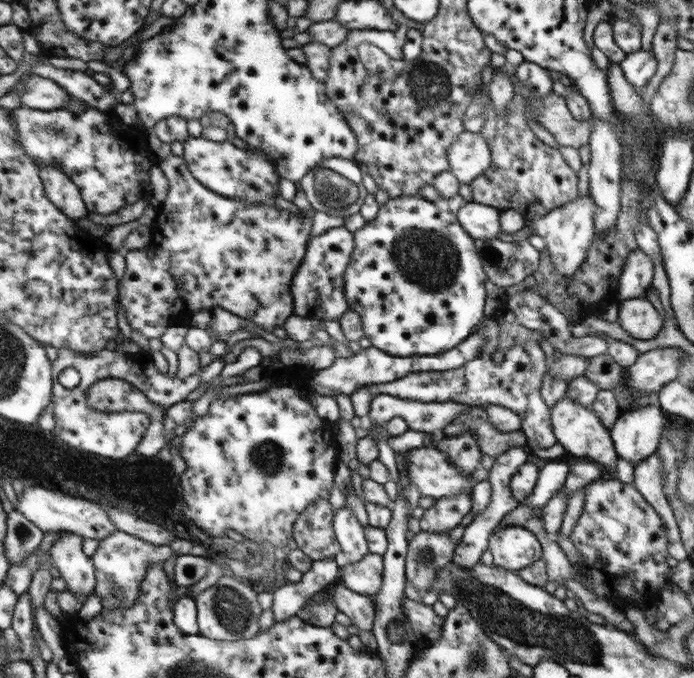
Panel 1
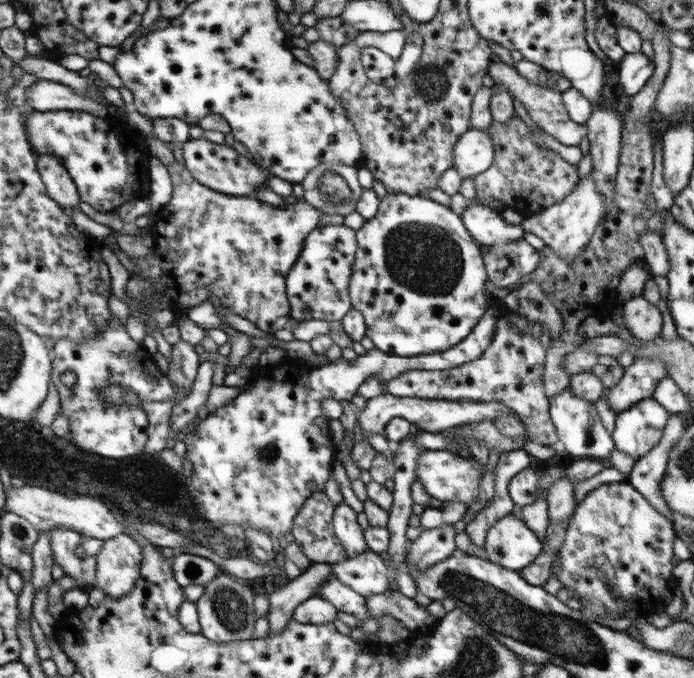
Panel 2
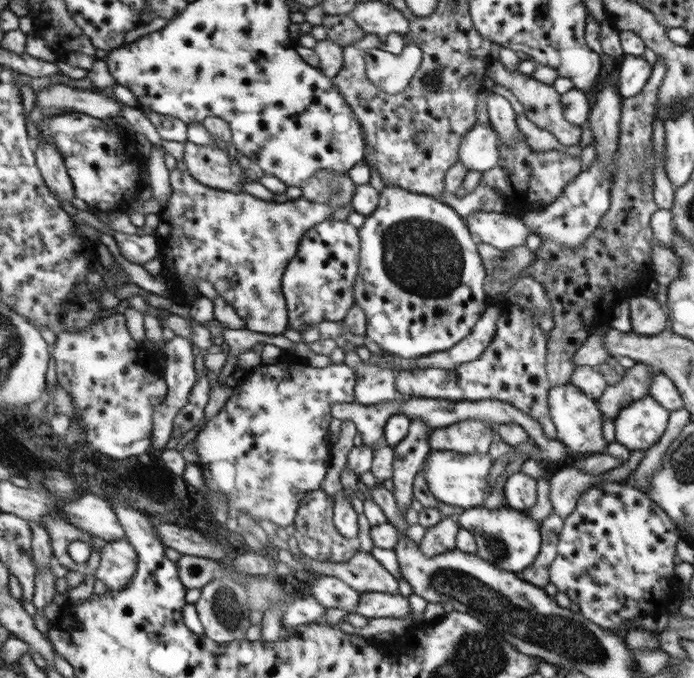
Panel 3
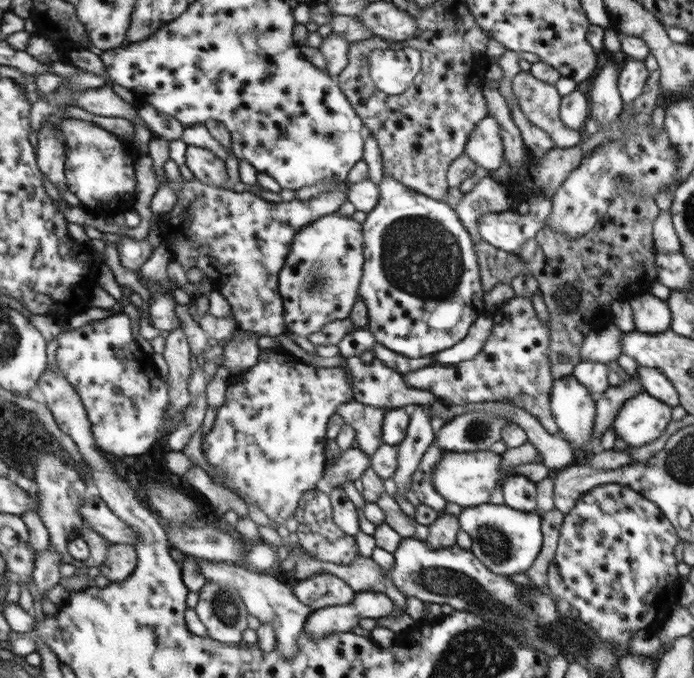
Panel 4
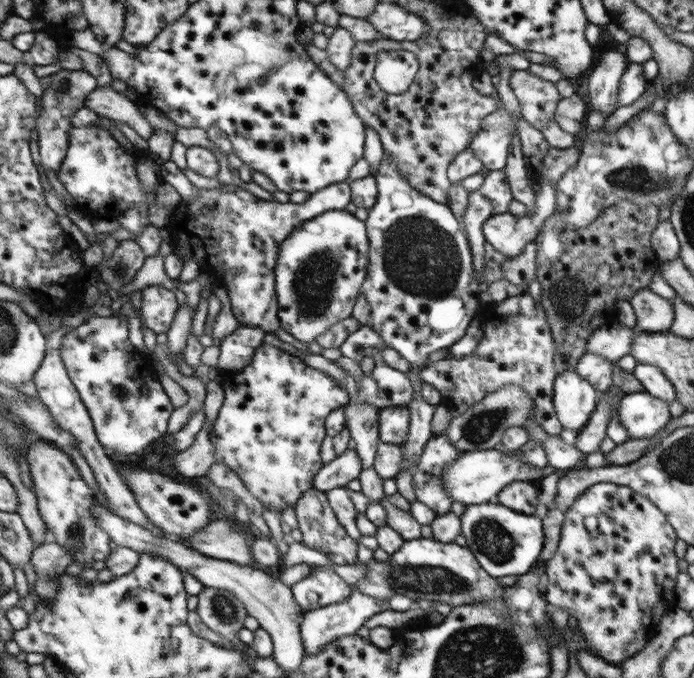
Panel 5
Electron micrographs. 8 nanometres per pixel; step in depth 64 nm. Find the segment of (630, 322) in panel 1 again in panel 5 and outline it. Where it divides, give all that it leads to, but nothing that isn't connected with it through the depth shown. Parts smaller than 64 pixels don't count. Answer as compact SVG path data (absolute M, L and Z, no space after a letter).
M648 287L636 291L629 302L636 313L640 332L662 333L669 331L675 323L676 305Z

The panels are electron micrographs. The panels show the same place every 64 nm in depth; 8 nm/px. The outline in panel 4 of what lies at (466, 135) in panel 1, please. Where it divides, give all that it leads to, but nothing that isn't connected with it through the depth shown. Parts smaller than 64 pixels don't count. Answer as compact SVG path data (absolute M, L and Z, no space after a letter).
M487 115L476 124L464 153L486 170L498 170L502 166L502 160L505 158L504 141L500 125L495 118Z

